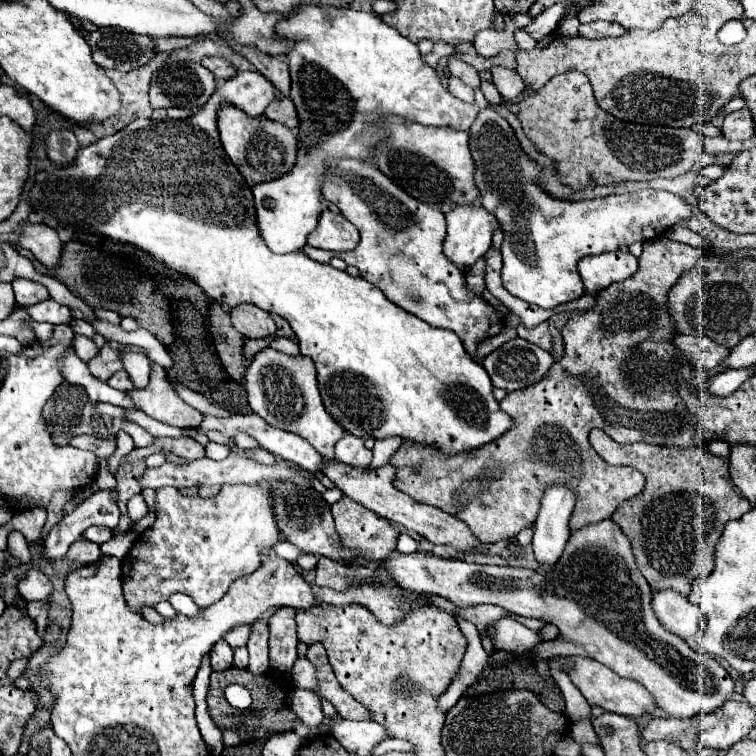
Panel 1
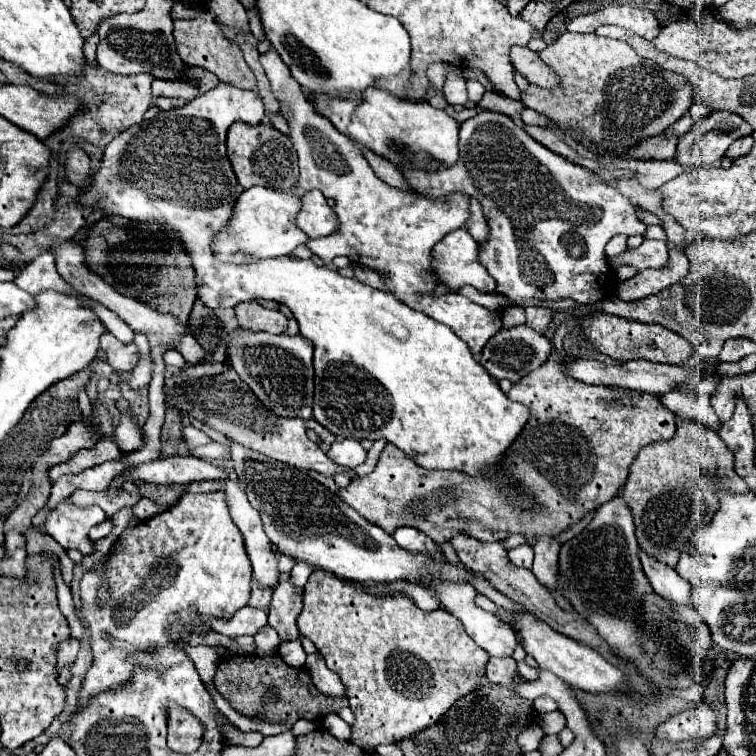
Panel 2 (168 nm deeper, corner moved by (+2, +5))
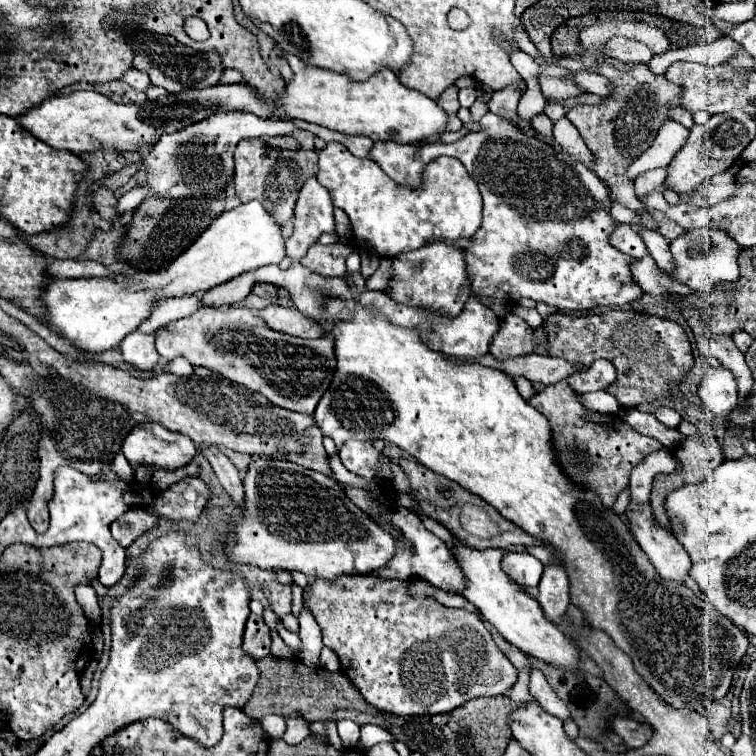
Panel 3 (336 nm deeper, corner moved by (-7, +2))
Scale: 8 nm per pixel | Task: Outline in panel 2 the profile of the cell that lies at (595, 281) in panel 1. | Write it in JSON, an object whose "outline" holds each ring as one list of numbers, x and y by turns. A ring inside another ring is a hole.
{"outline":[[646,239,636,249,626,249,616,257,608,257,608,267,618,269,620,265,632,265,636,271,642,269,658,269,664,267,668,261,668,247,666,241,650,241]]}

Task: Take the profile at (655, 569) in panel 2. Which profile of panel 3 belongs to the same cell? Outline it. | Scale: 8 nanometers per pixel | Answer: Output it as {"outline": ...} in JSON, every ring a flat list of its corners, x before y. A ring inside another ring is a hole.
{"outline":[[645,502,645,506,629,504,625,516,629,520,635,540,655,564,657,574,665,580,685,582,685,576,689,574,691,568,689,554,681,546,681,542,673,534,669,534,669,530,661,530,657,522,653,522,651,504,649,502]]}

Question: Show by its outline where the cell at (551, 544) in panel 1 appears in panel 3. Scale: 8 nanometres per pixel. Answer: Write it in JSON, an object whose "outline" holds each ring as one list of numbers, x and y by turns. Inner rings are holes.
{"outline":[[551,564,543,570,543,578,537,586,535,598,545,618,551,620,555,626,559,626,569,606,569,578,561,566]]}

